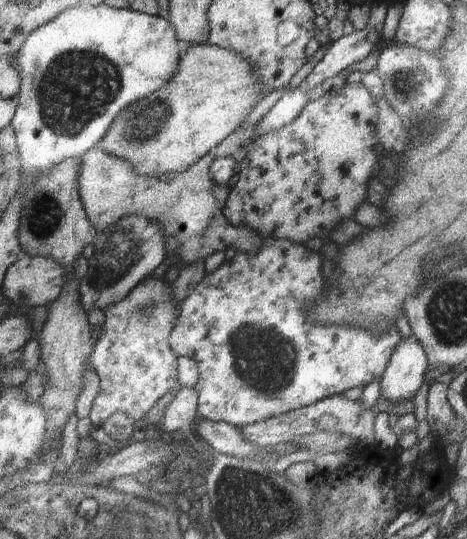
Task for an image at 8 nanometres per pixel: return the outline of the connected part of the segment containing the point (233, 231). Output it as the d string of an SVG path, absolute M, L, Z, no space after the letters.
M97 146L81 157L79 192L96 232L129 215L137 214L156 221L165 232L167 250L177 258L176 263L181 264L180 270L205 261L215 253L227 252L229 248L234 248L236 252L257 254L262 250L264 238L249 227L231 224L224 214L231 189L214 181L210 168L215 159L211 152L189 170L149 177L136 173L131 163L107 154Z

